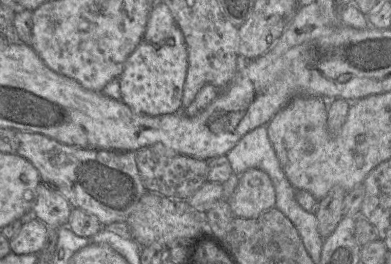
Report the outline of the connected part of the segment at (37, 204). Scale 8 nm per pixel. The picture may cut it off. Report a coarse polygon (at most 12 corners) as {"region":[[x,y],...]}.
{"region":[[43,182],[31,214],[51,230],[68,226],[73,207]]}

